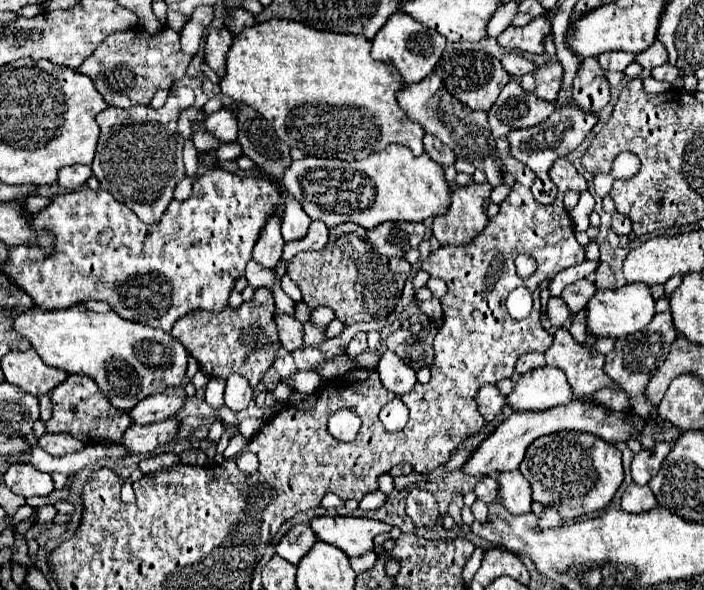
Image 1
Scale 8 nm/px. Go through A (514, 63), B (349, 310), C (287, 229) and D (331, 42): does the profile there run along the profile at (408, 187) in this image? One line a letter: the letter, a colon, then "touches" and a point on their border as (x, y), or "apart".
A: apart
B: touches (347, 222)
C: touches (299, 205)
D: touches (368, 155)

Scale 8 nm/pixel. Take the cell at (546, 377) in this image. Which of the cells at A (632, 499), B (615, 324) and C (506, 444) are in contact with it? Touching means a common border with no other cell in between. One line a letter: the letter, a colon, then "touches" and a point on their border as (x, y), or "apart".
A: apart
B: apart
C: touches (546, 409)

